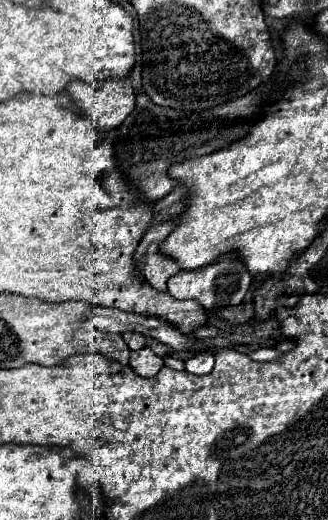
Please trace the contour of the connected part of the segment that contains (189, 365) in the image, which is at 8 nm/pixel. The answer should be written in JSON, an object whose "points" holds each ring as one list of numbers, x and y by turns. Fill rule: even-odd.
{"points":[[198,353,186,361,186,371,194,375,208,375,214,365,214,355,212,353]]}

